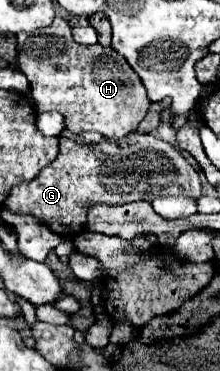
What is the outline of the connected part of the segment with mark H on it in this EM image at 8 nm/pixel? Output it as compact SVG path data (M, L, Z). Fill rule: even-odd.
M55 17L55 21L53 21L49 27L41 29L41 31L35 31L35 33L19 33L19 35L17 35L17 51L19 51L19 69L27 75L29 85L31 85L31 105L33 105L33 109L35 109L37 113L59 111L59 113L65 117L67 129L69 129L73 135L83 133L83 131L97 131L97 133L101 133L101 135L105 135L105 137L109 137L109 139L121 139L121 137L133 133L133 131L137 129L137 125L145 119L147 111L149 111L151 101L149 101L149 97L147 97L147 91L145 91L145 87L143 87L143 81L141 81L139 75L131 69L131 65L129 65L117 51L113 51L113 47L103 47L103 45L99 45L99 43L97 43L97 45L89 45L89 47L87 47L87 45L79 45L79 43L73 39L73 35L71 35L69 23L67 23L65 19L61 19L61 17Z

